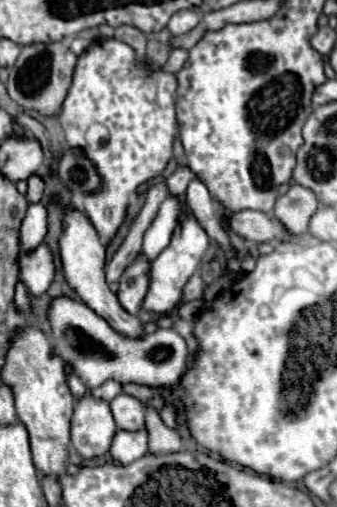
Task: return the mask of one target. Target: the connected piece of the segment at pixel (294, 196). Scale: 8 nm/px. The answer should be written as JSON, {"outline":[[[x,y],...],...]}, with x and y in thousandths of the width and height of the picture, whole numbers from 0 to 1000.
{"outline":[[[864,365],[852,381],[816,396],[810,428],[846,448],[852,460],[887,471],[899,460],[911,460],[917,432],[941,416],[941,408],[947,400],[929,377],[893,365]]]}

